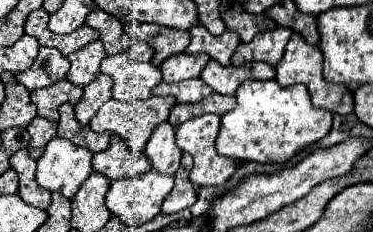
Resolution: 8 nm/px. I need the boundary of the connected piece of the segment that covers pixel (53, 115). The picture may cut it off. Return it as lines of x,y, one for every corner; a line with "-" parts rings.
58,80
46,88
38,88
30,94
32,104
38,110
38,116
48,118
48,120
58,120
58,106
68,102
68,104
76,104
82,98
82,88
70,84
68,80

